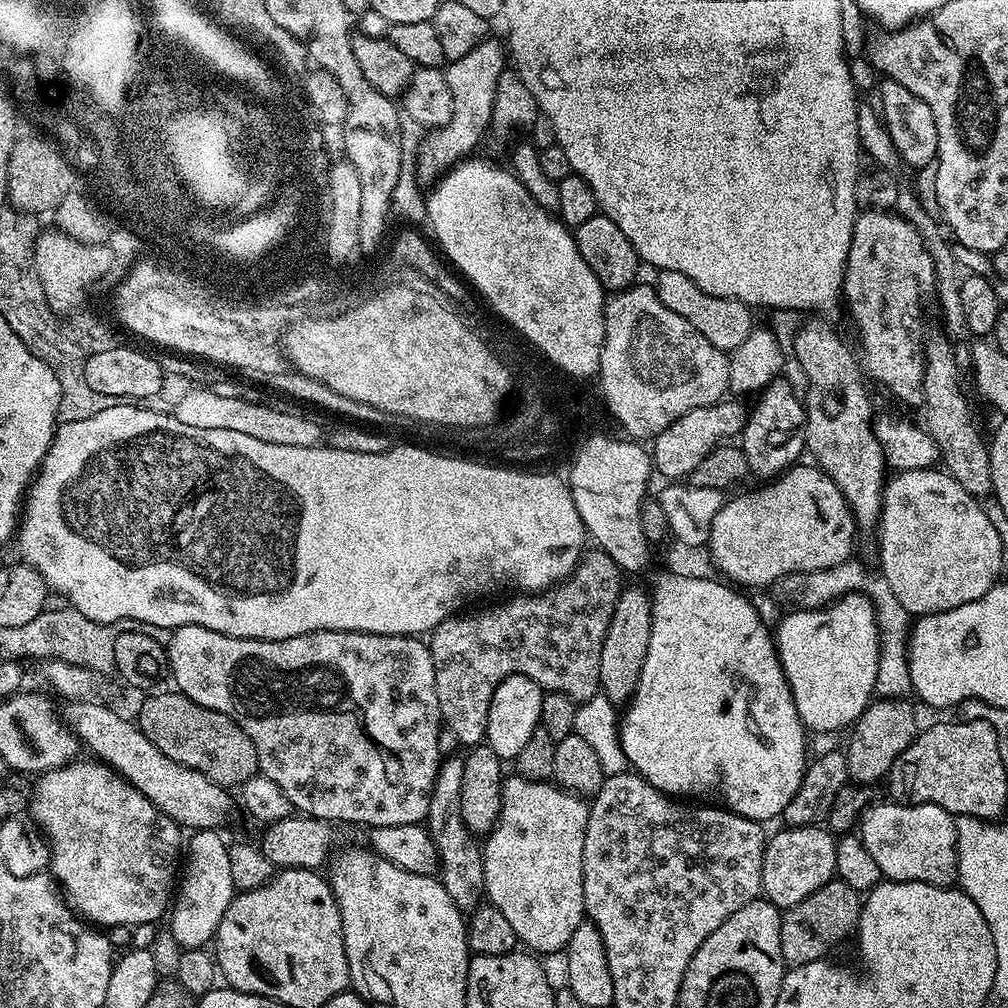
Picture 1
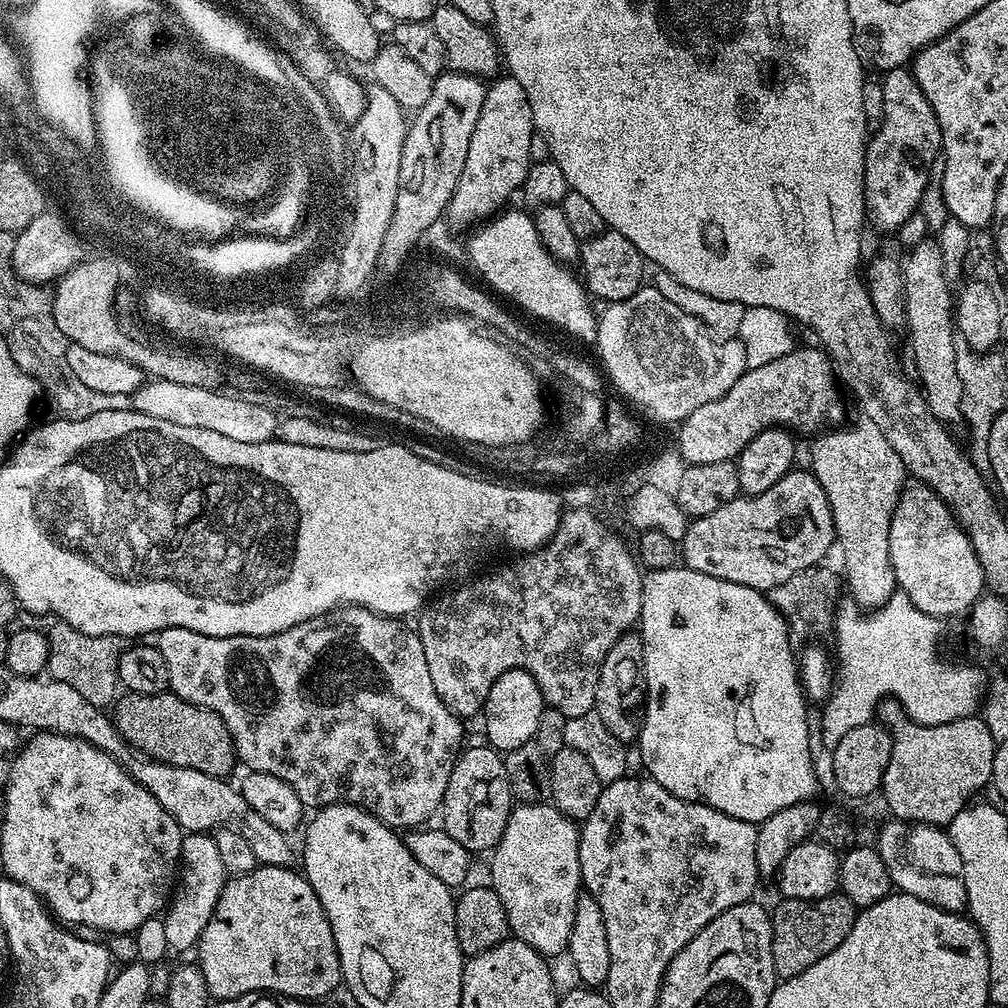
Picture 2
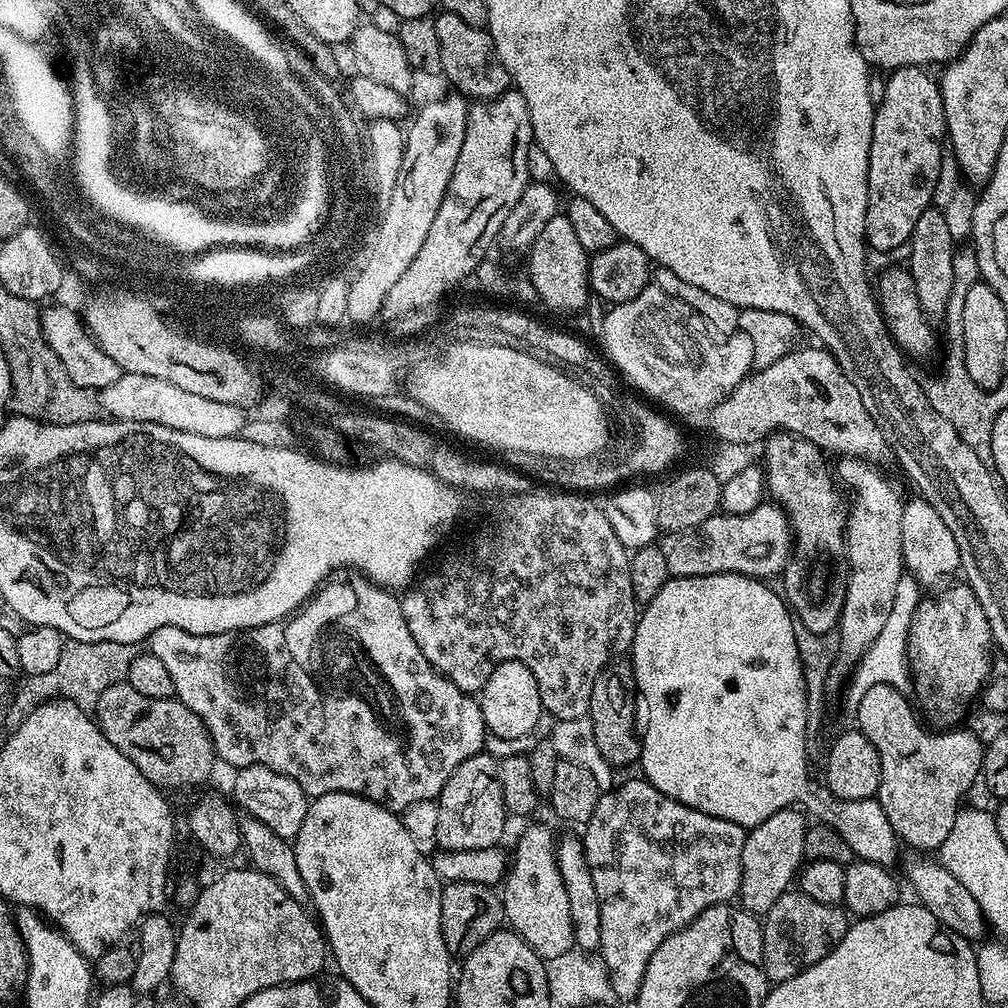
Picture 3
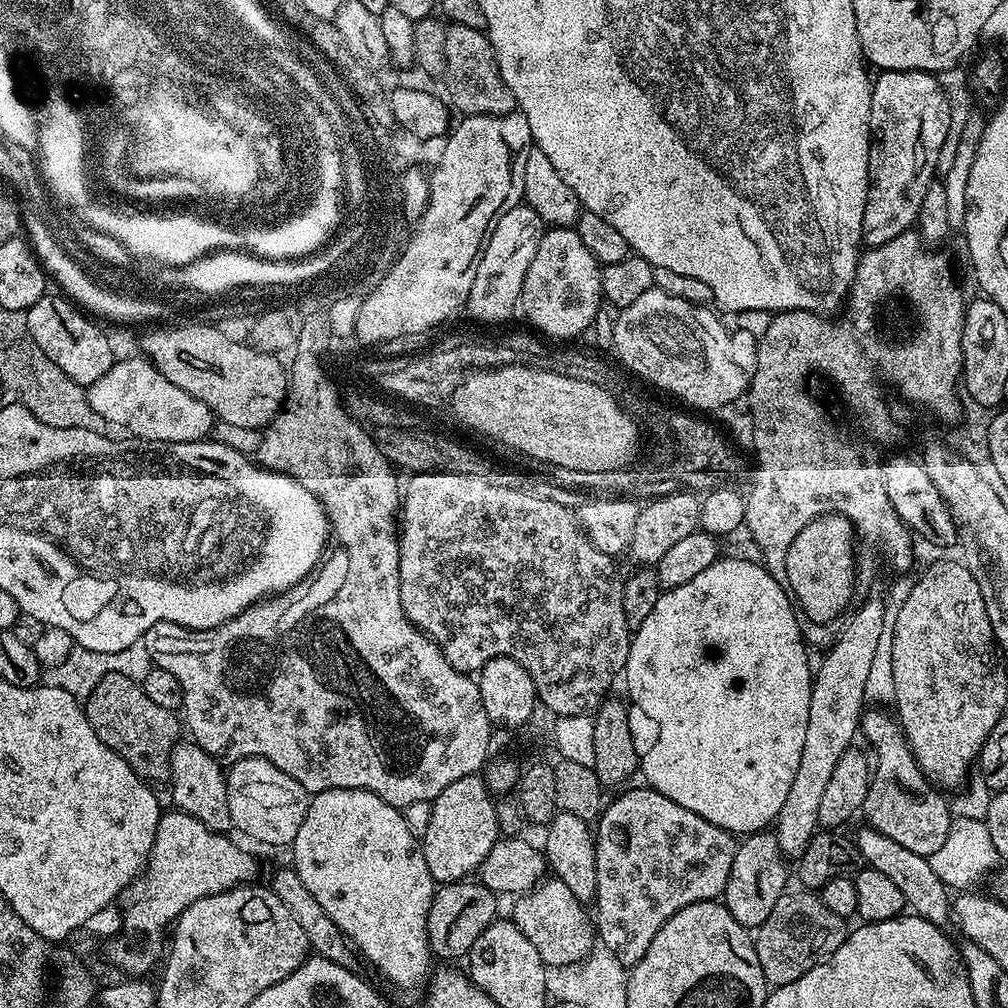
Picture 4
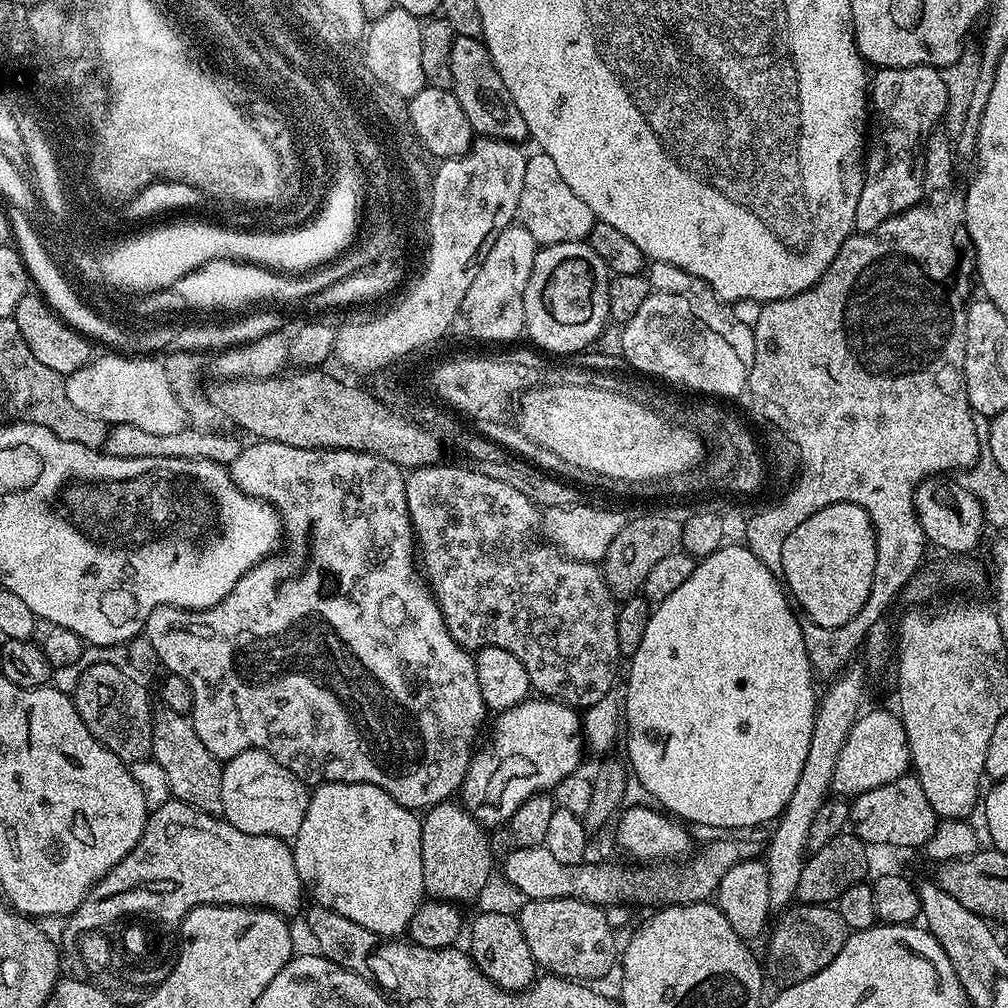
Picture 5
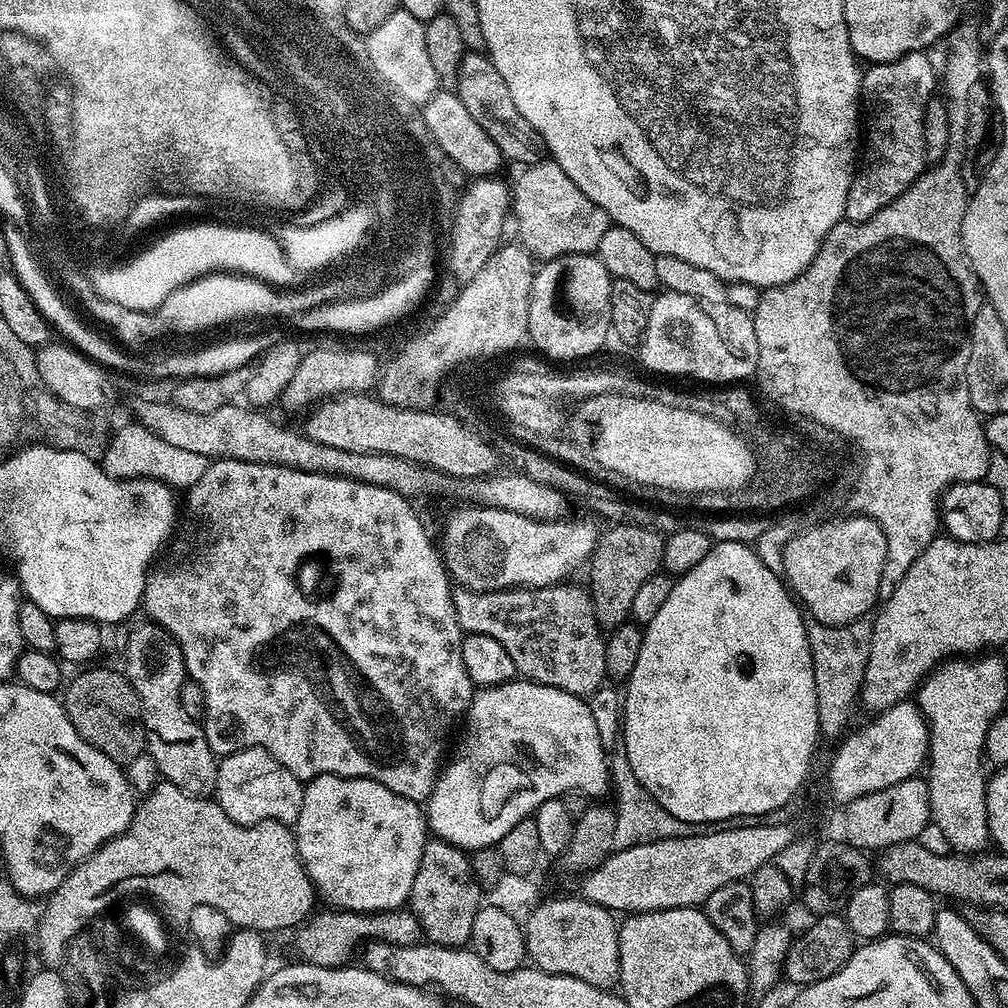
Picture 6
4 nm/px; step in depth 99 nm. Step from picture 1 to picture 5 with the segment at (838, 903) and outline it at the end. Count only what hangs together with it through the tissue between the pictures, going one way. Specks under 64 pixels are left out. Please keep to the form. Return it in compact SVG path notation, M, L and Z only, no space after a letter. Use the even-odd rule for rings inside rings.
M793 903L775 917L768 936L768 964L766 960L766 976L776 983L777 989L789 988L798 982L806 982L806 978L814 978L842 950L847 942L850 930L835 907L826 904Z

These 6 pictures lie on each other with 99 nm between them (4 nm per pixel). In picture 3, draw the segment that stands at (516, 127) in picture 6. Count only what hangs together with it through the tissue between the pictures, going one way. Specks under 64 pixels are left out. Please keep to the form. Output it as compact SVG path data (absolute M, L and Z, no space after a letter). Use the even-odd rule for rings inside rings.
M441 11L439 15L435 17L435 21L438 42L442 46L443 79L448 79L459 95L472 102L493 100L509 91L512 79L506 66L502 66L498 58L491 34L484 28L470 26L470 22L462 22L458 14Z

